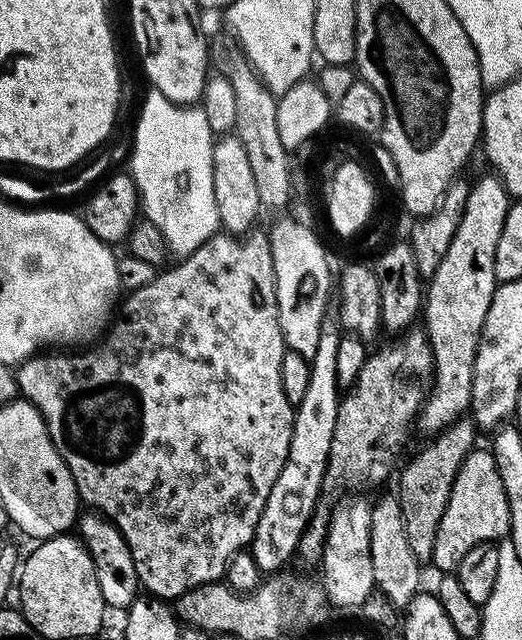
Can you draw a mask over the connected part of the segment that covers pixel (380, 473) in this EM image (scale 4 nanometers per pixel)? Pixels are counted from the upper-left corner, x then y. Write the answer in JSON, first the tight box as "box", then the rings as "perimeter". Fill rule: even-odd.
{"box":[323,327,435,498],"perimeter":[[[412,327],[392,341],[395,341],[392,345],[376,353],[374,350],[368,356],[355,382],[342,394],[337,427],[333,427],[333,443],[329,447],[327,470],[323,476],[324,498],[343,493],[350,485],[355,491],[363,491],[359,489],[366,485],[381,484],[391,472],[391,476],[396,472],[404,456],[407,436],[411,429],[413,433],[419,409],[431,390],[435,364],[431,344],[422,328]]]}

